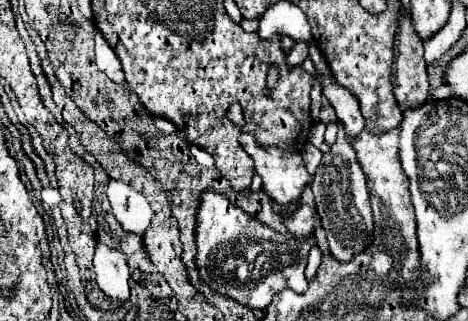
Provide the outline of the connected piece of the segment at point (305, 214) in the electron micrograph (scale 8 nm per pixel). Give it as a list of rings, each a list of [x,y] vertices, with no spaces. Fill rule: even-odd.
[[[301,203],[299,209],[289,219],[285,219],[287,229],[297,237],[309,237],[315,231],[315,223],[317,223],[317,211],[313,205],[307,203]]]

